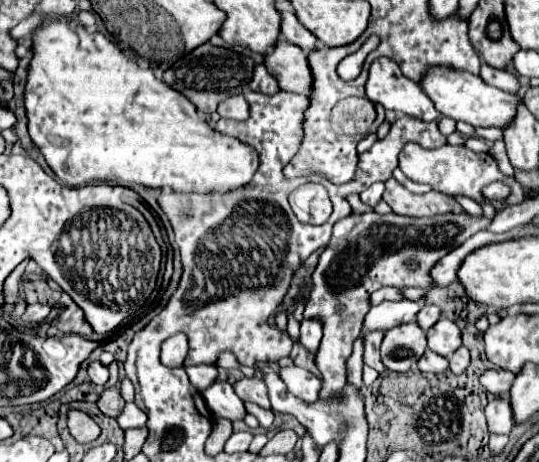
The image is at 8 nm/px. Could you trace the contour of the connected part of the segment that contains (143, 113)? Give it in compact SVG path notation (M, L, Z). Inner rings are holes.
M48 19L44 25L32 33L32 49L34 57L30 61L28 69L28 83L26 83L26 93L24 93L24 105L26 105L26 115L28 115L28 131L34 141L34 145L40 149L40 153L46 157L48 165L52 171L66 183L66 185L86 185L90 181L102 181L102 183L112 183L112 185L124 185L124 183L138 183L144 187L152 189L170 189L174 193L204 193L204 195L214 195L214 193L230 193L236 191L244 185L248 185L258 171L258 153L238 141L236 137L224 135L214 131L196 111L194 103L186 99L182 93L166 85L164 81L158 81L150 69L142 69L138 63L126 57L126 53L116 47L112 41L108 41L102 33L88 33L82 25L78 25L76 19Z

